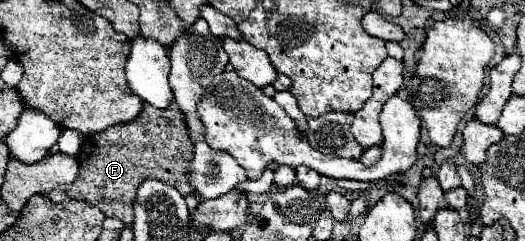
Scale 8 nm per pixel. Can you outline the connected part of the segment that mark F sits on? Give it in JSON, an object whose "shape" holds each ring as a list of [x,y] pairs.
{"shape":[[[177,103],[169,109],[155,109],[143,105],[143,111],[129,123],[111,125],[101,133],[89,135],[89,141],[81,147],[81,171],[75,183],[63,185],[47,193],[55,203],[69,199],[81,199],[95,205],[105,217],[115,217],[125,225],[133,223],[133,201],[135,191],[145,179],[159,179],[175,187],[181,195],[191,195],[195,189],[189,185],[187,171],[193,157],[193,141],[185,123],[183,111]]]}

